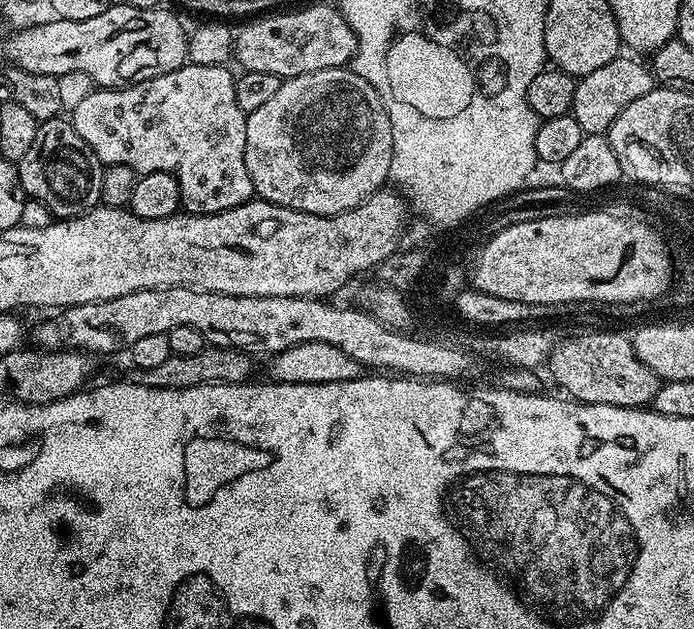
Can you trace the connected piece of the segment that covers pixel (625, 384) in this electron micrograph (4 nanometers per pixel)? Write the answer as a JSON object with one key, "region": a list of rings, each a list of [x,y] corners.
{"region":[[[584,330],[581,336],[561,339],[548,355],[546,368],[552,371],[561,393],[582,404],[605,404],[623,408],[643,408],[656,399],[662,383],[659,376],[634,354],[634,346],[620,330]]]}

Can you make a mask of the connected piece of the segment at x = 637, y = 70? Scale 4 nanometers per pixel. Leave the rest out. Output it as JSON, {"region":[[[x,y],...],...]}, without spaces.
{"region":[[[621,54],[615,56],[606,66],[599,70],[593,70],[592,73],[579,77],[576,80],[576,89],[574,90],[574,102],[570,115],[582,126],[582,130],[589,136],[598,136],[607,133],[608,128],[634,102],[637,98],[642,98],[642,94],[650,94],[654,87],[654,77],[651,67],[647,63],[639,64],[631,55]]]}

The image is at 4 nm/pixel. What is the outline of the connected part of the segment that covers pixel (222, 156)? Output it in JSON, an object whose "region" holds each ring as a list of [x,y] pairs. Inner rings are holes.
{"region":[[[186,62],[178,70],[170,70],[170,74],[155,76],[146,82],[127,84],[124,88],[97,87],[80,105],[71,108],[70,122],[74,126],[78,138],[82,138],[82,142],[86,142],[86,146],[90,146],[90,150],[94,150],[94,154],[100,159],[101,164],[130,166],[130,170],[134,170],[137,174],[169,172],[170,175],[175,176],[180,191],[180,206],[185,213],[194,216],[209,216],[215,212],[230,210],[234,206],[242,206],[246,201],[253,199],[254,189],[250,174],[246,170],[246,122],[248,118],[238,106],[238,98],[234,98],[236,76],[228,73],[228,70],[224,66],[198,66]]]}

